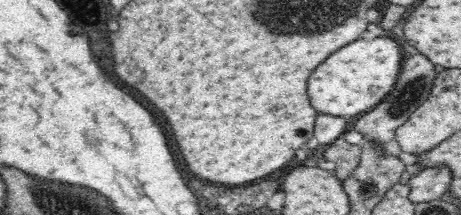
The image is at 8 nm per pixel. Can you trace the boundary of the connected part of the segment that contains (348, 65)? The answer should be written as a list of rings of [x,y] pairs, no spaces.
[[[379,36],[378,38],[370,39],[370,42],[366,42],[366,40],[356,40],[356,42],[352,42],[352,44],[346,44],[344,48],[340,48],[340,50],[334,52],[332,56],[328,56],[328,60],[324,60],[324,62],[316,68],[316,72],[312,72],[312,80],[308,80],[308,98],[310,98],[310,104],[312,104],[320,114],[330,114],[330,116],[350,118],[356,116],[356,114],[362,114],[362,112],[367,113],[371,111],[392,90],[392,88],[394,88],[398,74],[400,74],[400,64],[402,64],[400,48],[398,48],[398,44],[396,44],[394,40],[390,40],[390,37],[380,38]]]

